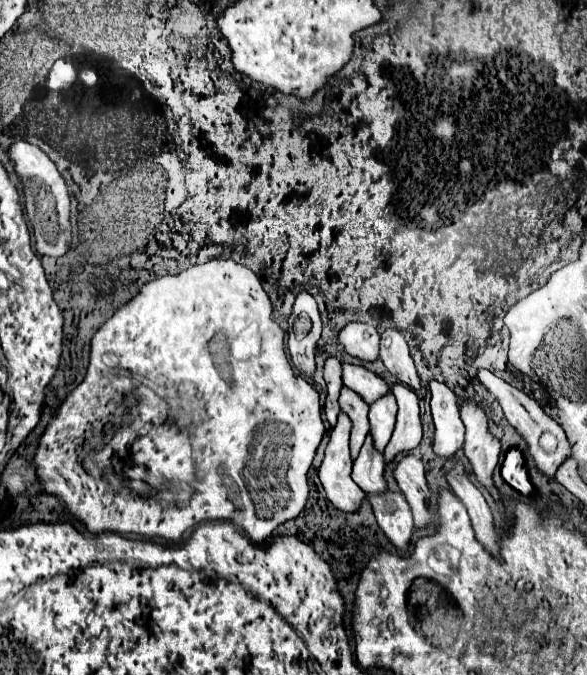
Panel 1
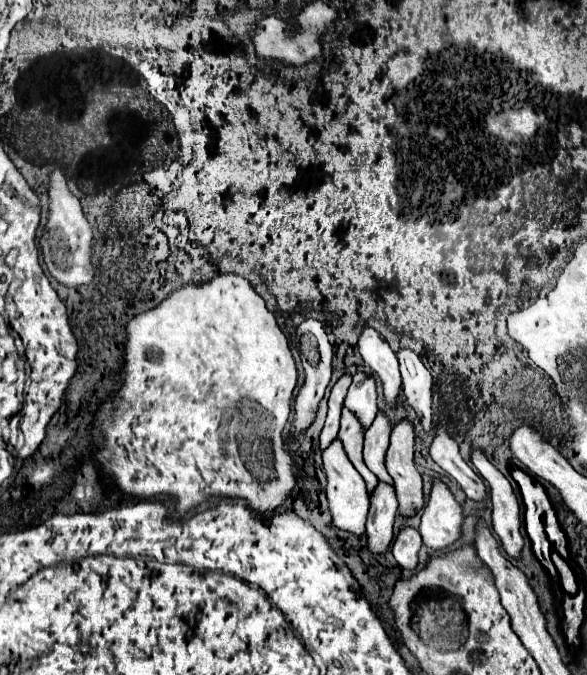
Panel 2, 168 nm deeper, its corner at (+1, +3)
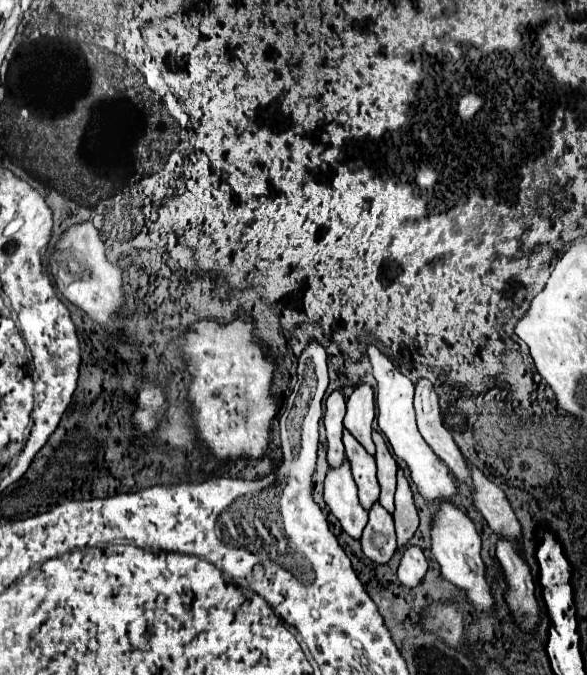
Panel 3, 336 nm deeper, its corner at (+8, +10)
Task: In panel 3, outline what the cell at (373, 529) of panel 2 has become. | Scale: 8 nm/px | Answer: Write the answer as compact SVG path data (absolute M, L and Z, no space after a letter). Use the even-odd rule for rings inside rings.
M379 501L373 509L369 509L369 523L363 529L361 547L363 553L375 563L387 563L397 549L393 517Z

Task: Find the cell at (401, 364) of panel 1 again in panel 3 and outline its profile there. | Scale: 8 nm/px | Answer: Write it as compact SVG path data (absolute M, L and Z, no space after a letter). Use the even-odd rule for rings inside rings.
M417 379L415 381L413 407L415 407L415 421L417 421L417 429L419 429L421 437L437 453L437 457L457 475L457 479L461 479L469 485L469 473L465 467L465 457L461 455L453 437L449 435L449 431L441 423L439 399L437 399L429 379Z

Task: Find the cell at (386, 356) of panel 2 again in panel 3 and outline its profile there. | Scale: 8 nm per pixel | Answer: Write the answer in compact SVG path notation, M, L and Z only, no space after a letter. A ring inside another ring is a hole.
M375 341L367 345L367 355L373 365L373 377L377 379L375 405L377 405L379 429L385 433L395 457L407 463L411 471L411 481L415 481L415 485L419 487L419 493L429 501L449 499L451 495L455 495L455 483L449 477L449 469L445 463L441 463L441 459L431 451L431 447L417 433L415 413L413 413L413 381L397 371L397 367L389 361L389 357L377 349Z

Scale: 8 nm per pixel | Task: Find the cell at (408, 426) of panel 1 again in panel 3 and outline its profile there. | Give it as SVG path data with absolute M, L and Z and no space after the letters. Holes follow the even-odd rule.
M399 467L399 473L397 473L393 519L395 519L395 531L397 531L399 547L407 545L409 539L413 537L413 533L419 527L419 515L417 515L417 507L415 507L415 501L413 501L413 491L411 491L409 479L405 477L403 467Z

